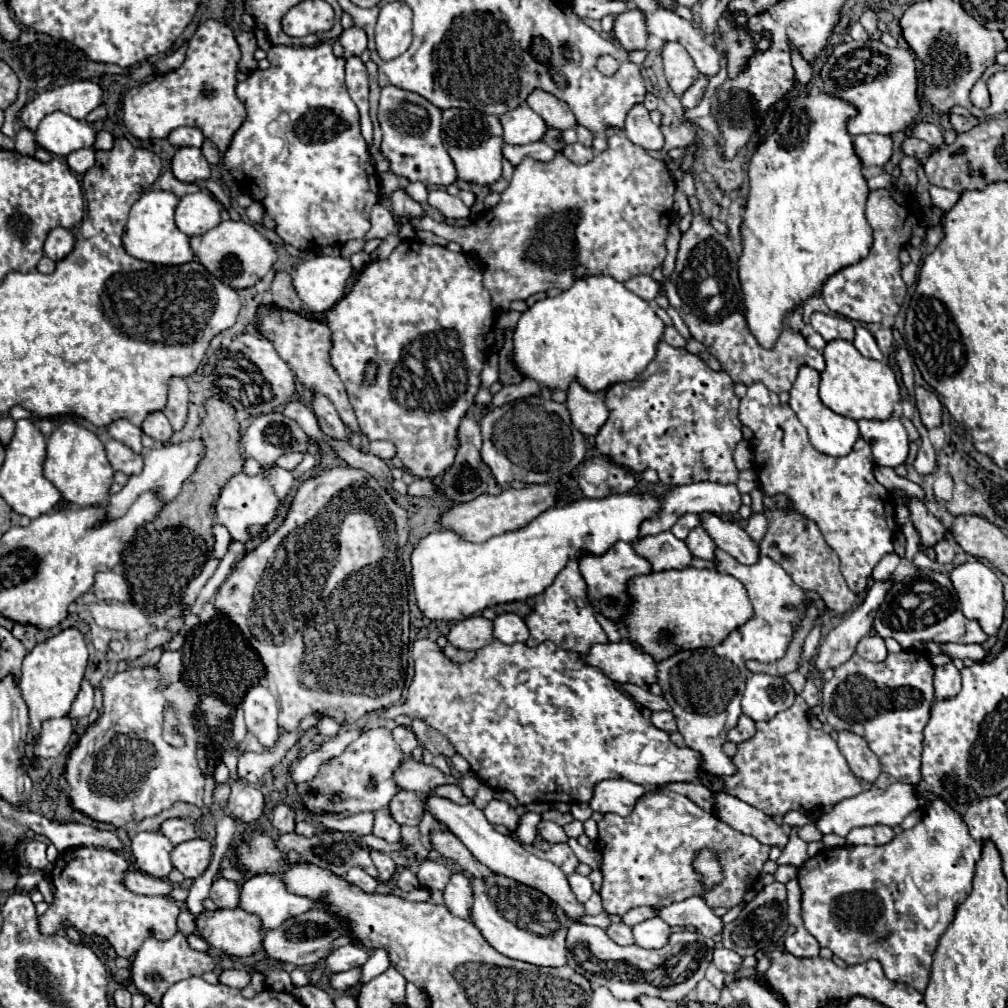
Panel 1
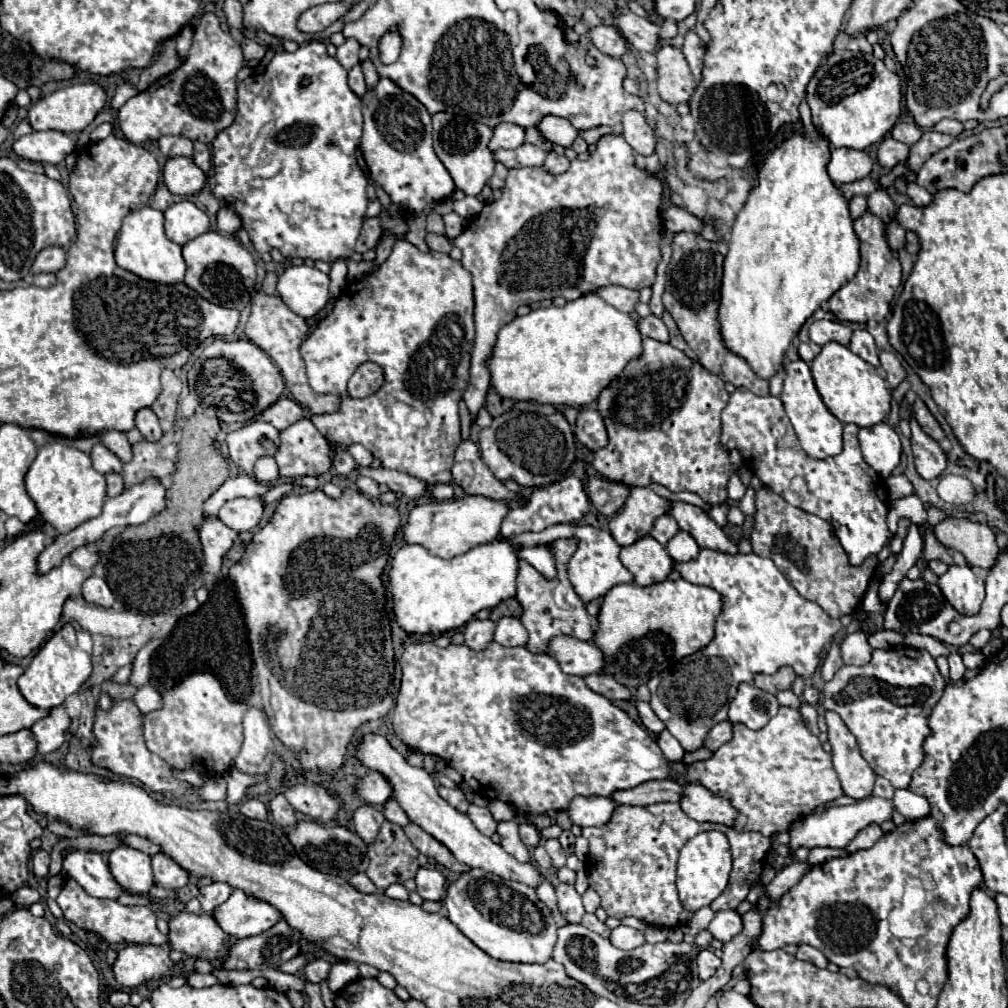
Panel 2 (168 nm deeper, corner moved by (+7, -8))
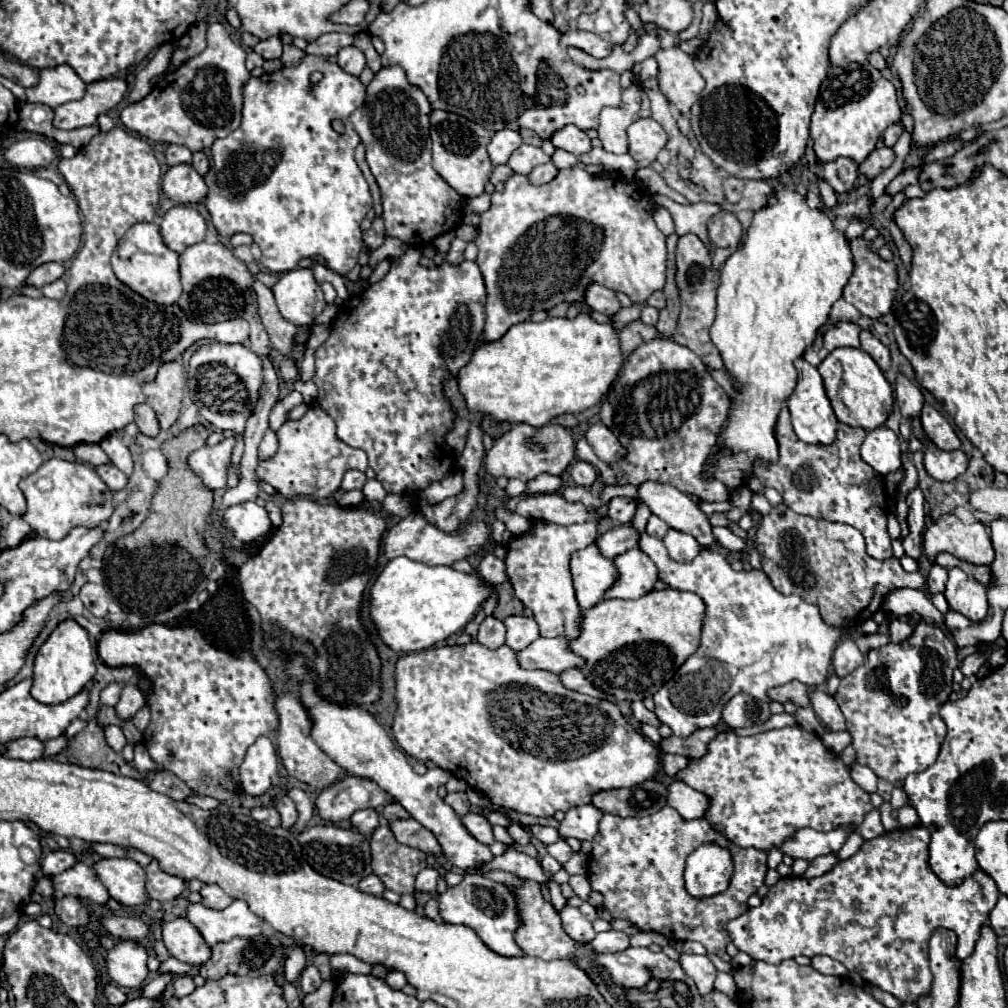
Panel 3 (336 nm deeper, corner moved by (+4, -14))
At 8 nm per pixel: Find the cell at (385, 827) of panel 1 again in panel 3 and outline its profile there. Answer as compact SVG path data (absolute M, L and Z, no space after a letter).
M370 808L368 810L358 810L358 812L352 814L350 822L352 822L352 826L360 834L364 834L364 836L370 838L370 834L374 832L374 828L378 826L378 814L376 814L376 810L370 810Z

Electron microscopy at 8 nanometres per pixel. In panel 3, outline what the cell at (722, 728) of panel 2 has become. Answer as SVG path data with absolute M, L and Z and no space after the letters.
M702 728L702 730L696 730L692 732L690 736L686 738L680 738L680 736L670 736L670 738L662 738L660 740L660 748L664 752L670 752L670 754L682 754L686 758L702 758L706 754L706 746L708 742L716 736L716 728Z

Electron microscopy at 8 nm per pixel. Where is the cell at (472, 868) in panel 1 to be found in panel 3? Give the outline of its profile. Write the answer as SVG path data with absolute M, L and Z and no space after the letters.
M414 818L394 820L390 824L390 830L392 830L394 838L400 844L416 846L418 850L424 850L426 854L440 854L442 852L442 848L438 844L438 840L434 838L434 834L428 828L424 828L420 822L416 822Z

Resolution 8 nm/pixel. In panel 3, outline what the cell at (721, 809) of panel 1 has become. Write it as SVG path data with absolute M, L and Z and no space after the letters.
M674 780L670 786L668 786L668 806L676 808L684 818L692 820L692 818L702 818L704 812L708 810L708 798L690 788L688 784L680 782L680 780Z

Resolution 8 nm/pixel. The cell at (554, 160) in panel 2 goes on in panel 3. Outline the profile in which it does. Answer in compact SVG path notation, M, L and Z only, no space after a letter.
M546 162L546 164L534 166L534 168L530 170L530 174L528 174L528 180L530 180L534 186L540 186L540 184L550 182L556 174L558 174L558 168L556 168L552 162Z

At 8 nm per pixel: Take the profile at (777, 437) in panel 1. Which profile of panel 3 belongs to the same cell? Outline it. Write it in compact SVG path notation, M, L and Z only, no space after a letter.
M784 406L778 416L776 438L780 446L780 458L770 466L754 464L756 478L766 488L778 488L784 504L794 512L850 524L866 538L866 550L872 558L890 558L892 546L886 530L884 478L860 458L860 444L864 442L866 432L840 422L836 440L832 444L806 444L796 436L790 422L790 412Z

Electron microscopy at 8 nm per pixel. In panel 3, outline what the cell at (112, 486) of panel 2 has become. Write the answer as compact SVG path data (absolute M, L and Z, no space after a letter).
M102 464L102 466L96 468L96 472L108 484L108 488L114 490L114 492L122 490L128 484L128 478L116 466L112 466L112 464Z

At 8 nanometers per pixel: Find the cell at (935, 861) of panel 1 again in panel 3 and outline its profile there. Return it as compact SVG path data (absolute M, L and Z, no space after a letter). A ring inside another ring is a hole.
M912 826L896 828L878 838L866 840L862 848L848 860L840 860L830 872L818 878L780 878L762 900L758 908L750 908L742 916L728 922L726 930L738 950L750 954L754 960L768 964L780 964L786 958L818 956L826 954L842 962L850 972L858 972L866 982L878 984L878 988L894 994L900 1002L916 1002L918 996L928 994L932 986L932 972L928 968L928 940L940 926L958 934L956 956L960 960L974 952L974 944L980 938L980 928L988 922L990 910L996 906L1000 892L988 874L978 870L966 878L960 886L950 888L928 866L928 842L932 828ZM896 918L906 918L906 938L896 930Z

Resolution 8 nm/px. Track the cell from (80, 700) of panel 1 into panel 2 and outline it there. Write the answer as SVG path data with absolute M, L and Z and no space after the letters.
M63 706L51 708L45 718L37 720L31 726L31 732L33 732L33 738L39 742L39 754L57 750L65 740L65 732L69 724L71 724L71 718Z

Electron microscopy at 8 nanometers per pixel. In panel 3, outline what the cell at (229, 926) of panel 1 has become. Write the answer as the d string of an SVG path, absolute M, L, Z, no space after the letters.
M186 918L164 922L162 940L170 956L178 958L180 962L200 966L210 958L210 948L204 946L204 938L200 938L200 932Z

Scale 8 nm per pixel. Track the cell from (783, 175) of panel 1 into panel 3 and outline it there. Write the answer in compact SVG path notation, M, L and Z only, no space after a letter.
M776 190L776 204L768 204L754 214L744 242L722 266L718 284L718 310L710 328L710 338L722 354L724 368L728 370L736 392L730 398L728 422L718 432L720 444L716 444L712 452L716 466L706 464L704 470L712 478L724 482L728 492L748 484L756 460L768 464L776 462L778 442L774 428L782 406L796 386L798 372L794 368L794 360L800 358L816 340L816 332L826 324L828 312L842 296L852 270L854 260L844 234L834 228L832 220L822 210L808 208L806 198L794 190Z

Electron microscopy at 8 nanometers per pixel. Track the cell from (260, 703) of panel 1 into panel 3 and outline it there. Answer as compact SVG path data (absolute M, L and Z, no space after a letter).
M260 736L244 756L240 766L240 784L244 794L262 796L270 786L272 778L278 774L278 756L274 744L268 736Z

